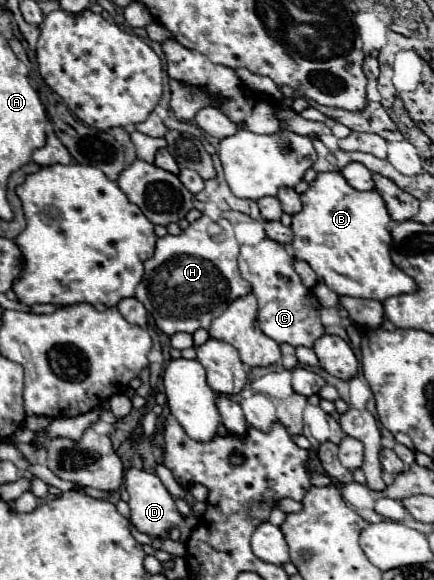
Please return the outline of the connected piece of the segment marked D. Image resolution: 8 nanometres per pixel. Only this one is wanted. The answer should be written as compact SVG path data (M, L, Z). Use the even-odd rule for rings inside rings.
M130 468L126 472L126 482L124 482L124 488L128 490L130 494L130 510L132 510L132 524L144 532L144 534L150 534L150 536L156 536L156 538L162 538L166 536L166 532L170 528L180 528L180 542L186 544L192 528L198 524L198 518L196 516L182 516L176 508L176 502L172 498L172 494L164 488L162 480L154 474L154 472L146 472L146 470L136 470L136 468Z

